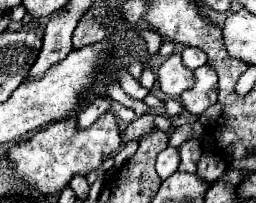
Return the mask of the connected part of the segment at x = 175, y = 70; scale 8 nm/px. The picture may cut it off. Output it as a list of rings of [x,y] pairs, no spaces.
[[[178,52],[166,58],[166,62],[158,68],[158,86],[164,94],[178,98],[184,90],[192,88],[194,74],[190,68],[182,64],[182,58]]]

